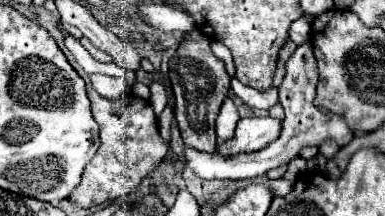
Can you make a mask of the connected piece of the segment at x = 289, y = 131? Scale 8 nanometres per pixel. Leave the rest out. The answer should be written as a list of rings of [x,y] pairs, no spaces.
[[[306,42],[306,44],[298,46],[296,52],[286,62],[286,76],[284,76],[282,84],[278,86],[280,104],[286,112],[282,136],[278,140],[270,142],[262,150],[248,152],[248,154],[236,154],[236,156],[222,156],[218,152],[208,154],[208,152],[200,152],[194,148],[184,148],[184,164],[198,178],[204,178],[204,180],[242,180],[242,178],[264,176],[272,168],[290,164],[294,158],[300,156],[300,150],[304,146],[320,146],[322,142],[328,142],[328,140],[334,140],[338,146],[346,146],[354,138],[354,130],[346,124],[346,120],[342,116],[336,116],[330,112],[325,114],[314,106],[317,84],[318,70],[314,68],[314,52],[310,52],[310,42]]]

